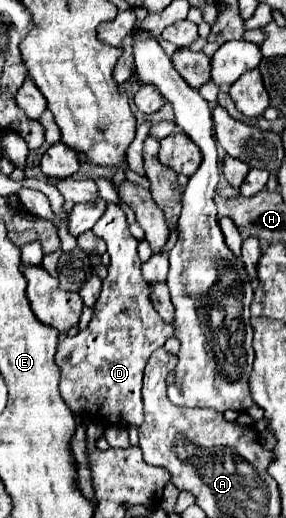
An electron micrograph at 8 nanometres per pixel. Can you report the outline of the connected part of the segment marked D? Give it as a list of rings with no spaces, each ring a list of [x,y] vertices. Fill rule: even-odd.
[[[107,203],[107,209],[105,209],[99,225],[95,225],[95,233],[107,243],[107,253],[111,257],[109,275],[103,279],[103,289],[93,307],[93,319],[89,321],[89,325],[83,331],[79,331],[77,335],[65,337],[57,347],[55,361],[61,367],[61,385],[59,385],[61,397],[73,413],[89,415],[89,417],[119,415],[123,425],[141,427],[143,425],[141,375],[143,375],[147,357],[151,357],[151,353],[155,349],[163,347],[165,341],[175,335],[175,327],[173,327],[173,323],[163,321],[159,317],[159,313],[155,311],[155,307],[151,305],[147,281],[141,275],[141,261],[137,255],[137,239],[129,231],[123,209],[115,203]]]

